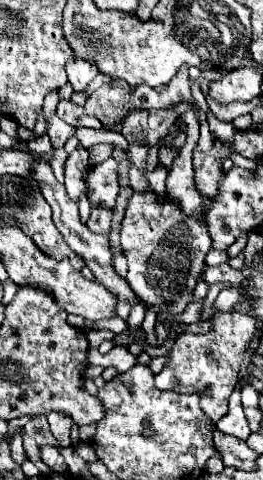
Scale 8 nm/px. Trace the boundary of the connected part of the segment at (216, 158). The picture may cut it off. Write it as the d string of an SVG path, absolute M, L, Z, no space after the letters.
M218 141L212 151L208 151L208 153L196 151L194 153L194 171L196 171L198 189L202 189L202 193L206 193L208 197L218 193L218 181L222 175L220 157L228 157L228 153L230 153L230 149Z

